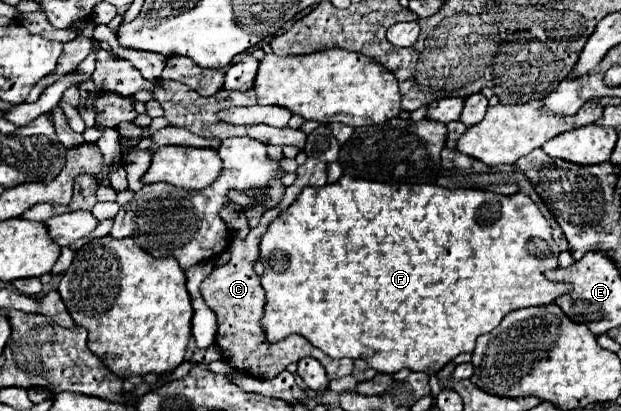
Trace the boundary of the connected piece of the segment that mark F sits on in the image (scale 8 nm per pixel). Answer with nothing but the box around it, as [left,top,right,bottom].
[259,176,571,374]

